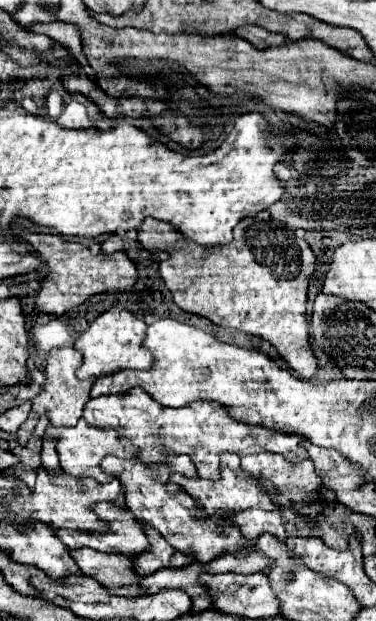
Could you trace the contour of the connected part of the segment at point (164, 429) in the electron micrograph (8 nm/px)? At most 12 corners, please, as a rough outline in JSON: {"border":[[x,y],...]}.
{"border":[[141,387],[83,419],[129,439],[143,463],[185,453],[219,477],[219,453],[307,457],[303,437],[239,423],[211,401],[163,407]]}

